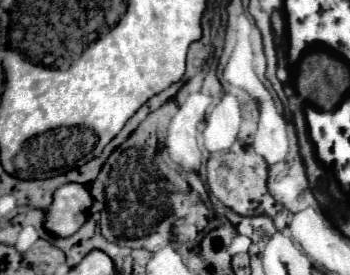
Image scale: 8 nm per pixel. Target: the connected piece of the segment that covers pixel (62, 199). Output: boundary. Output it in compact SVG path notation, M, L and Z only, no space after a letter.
M65 183L53 195L53 205L45 213L45 229L57 237L69 237L81 229L89 217L93 197L87 185Z

